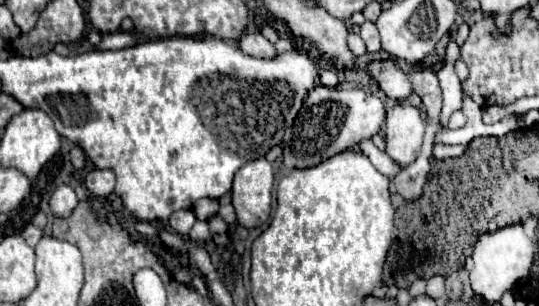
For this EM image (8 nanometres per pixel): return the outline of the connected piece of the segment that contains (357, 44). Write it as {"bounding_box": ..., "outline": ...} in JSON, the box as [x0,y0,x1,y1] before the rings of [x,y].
{"bounding_box":[348,31,368,57],"outline":[[[350,31],[348,45],[350,45],[352,53],[356,53],[356,57],[360,57],[360,55],[366,55],[366,53],[368,53],[368,51],[366,51],[366,45],[364,45],[364,41],[362,41],[362,37],[360,37],[360,35],[356,35],[354,31]]]}

